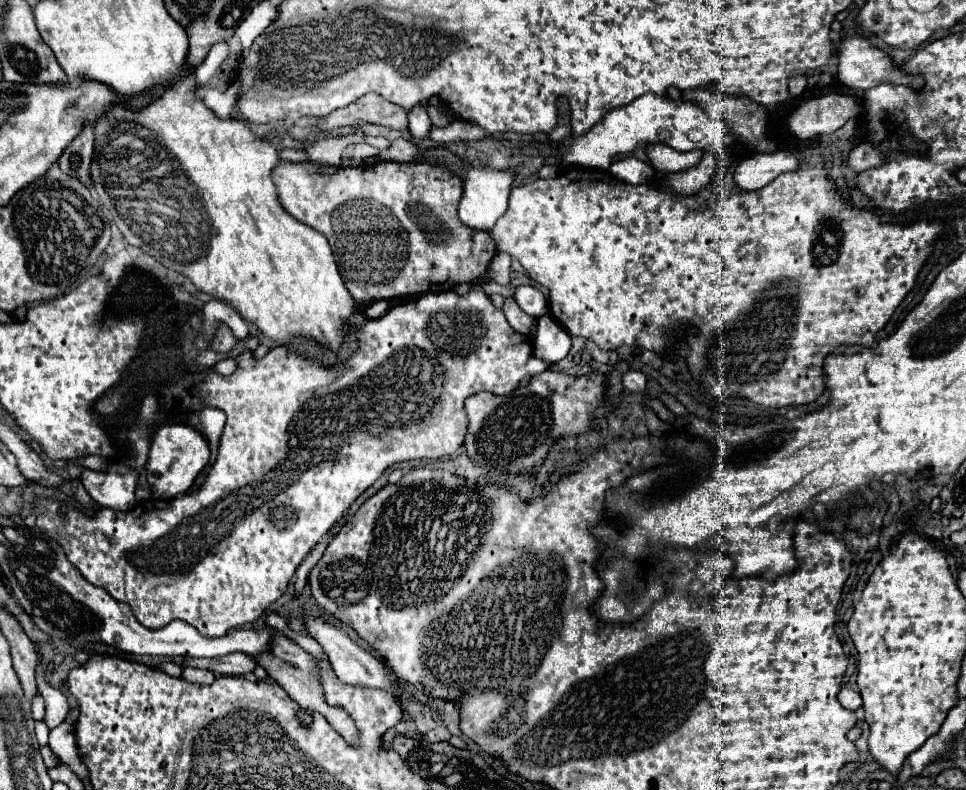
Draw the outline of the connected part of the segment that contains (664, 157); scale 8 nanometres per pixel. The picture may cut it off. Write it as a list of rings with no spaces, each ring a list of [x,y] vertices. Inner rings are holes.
[[[662,145],[648,149],[648,157],[650,157],[654,169],[658,169],[662,173],[688,171],[700,163],[702,155],[704,153],[698,149],[688,151],[688,153],[678,153],[678,151],[672,151],[672,147],[662,147]]]

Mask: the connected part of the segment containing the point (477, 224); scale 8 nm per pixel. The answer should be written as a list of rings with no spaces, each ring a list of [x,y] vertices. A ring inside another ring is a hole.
[[[466,165],[466,183],[462,195],[462,223],[476,231],[490,231],[498,217],[508,207],[508,195],[512,187],[510,171],[476,169]]]

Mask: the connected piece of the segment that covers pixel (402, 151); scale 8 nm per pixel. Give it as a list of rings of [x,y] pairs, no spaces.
[[[396,139],[390,149],[386,151],[380,151],[378,153],[384,161],[398,161],[398,163],[408,163],[412,161],[416,155],[418,155],[418,149],[414,143],[410,141],[404,141],[404,139]]]

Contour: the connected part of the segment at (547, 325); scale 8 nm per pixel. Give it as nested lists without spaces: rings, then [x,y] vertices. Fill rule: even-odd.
[[[544,315],[538,319],[538,331],[532,339],[532,345],[534,355],[544,363],[552,365],[568,355],[572,341],[568,331],[564,331],[550,315]]]

